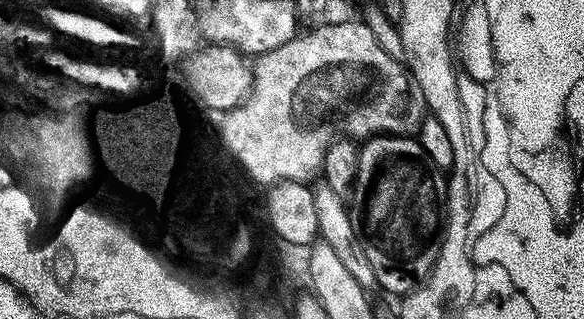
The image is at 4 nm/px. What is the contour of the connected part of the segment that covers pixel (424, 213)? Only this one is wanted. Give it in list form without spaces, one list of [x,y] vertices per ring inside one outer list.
[[[372,136],[358,147],[359,167],[355,173],[355,184],[349,194],[349,206],[353,211],[354,221],[357,223],[357,233],[359,243],[369,258],[369,264],[373,264],[376,283],[380,287],[384,286],[391,294],[402,296],[410,294],[435,267],[435,258],[439,254],[439,249],[443,243],[443,231],[445,229],[445,207],[447,205],[447,178],[442,173],[436,172],[435,165],[427,159],[421,144],[411,136]]]

